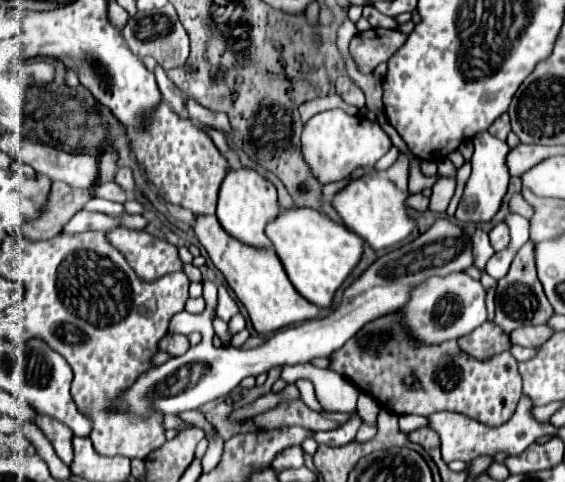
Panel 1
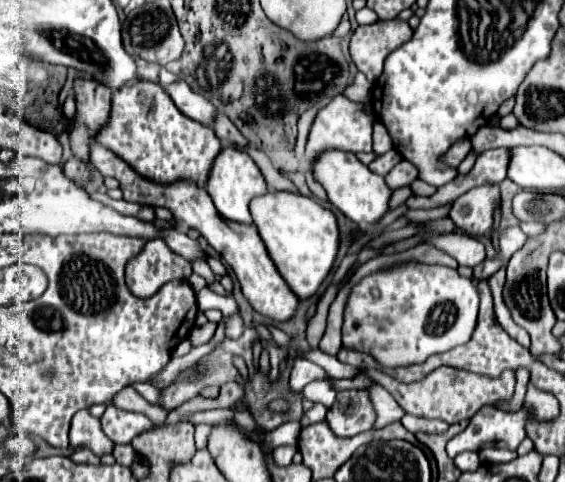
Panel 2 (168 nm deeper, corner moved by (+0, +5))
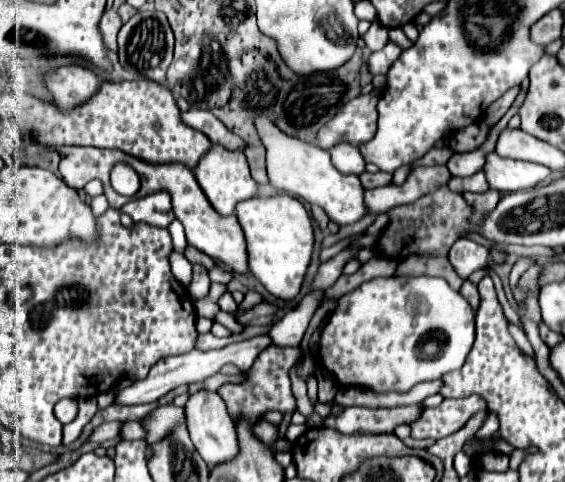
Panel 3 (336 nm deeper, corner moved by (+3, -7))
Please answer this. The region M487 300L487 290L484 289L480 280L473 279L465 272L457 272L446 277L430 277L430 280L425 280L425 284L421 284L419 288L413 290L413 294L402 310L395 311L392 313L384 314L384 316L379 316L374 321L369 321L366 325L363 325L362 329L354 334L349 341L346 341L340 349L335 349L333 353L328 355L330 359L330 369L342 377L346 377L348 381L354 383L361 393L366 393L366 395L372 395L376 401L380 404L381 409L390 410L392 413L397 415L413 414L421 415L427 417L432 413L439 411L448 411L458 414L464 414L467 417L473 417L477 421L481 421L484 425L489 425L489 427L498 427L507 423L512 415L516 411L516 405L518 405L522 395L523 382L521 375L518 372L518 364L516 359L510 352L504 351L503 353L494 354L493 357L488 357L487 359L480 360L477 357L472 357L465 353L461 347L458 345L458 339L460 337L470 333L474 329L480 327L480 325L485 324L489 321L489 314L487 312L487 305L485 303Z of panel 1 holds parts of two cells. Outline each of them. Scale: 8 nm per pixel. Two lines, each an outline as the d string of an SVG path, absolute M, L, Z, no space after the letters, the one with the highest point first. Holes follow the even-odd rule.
M457 272L446 277L430 277L413 290L413 294L401 312L405 314L405 324L419 341L440 344L449 339L460 339L489 321L487 312L487 290L480 280L473 279L465 272Z
M399 311L379 316L363 325L340 349L328 355L330 369L354 383L361 393L372 395L381 409L397 415L427 417L448 411L473 417L489 427L507 423L516 411L523 382L510 352L480 360L465 353L457 339L427 344L410 334L405 314Z

